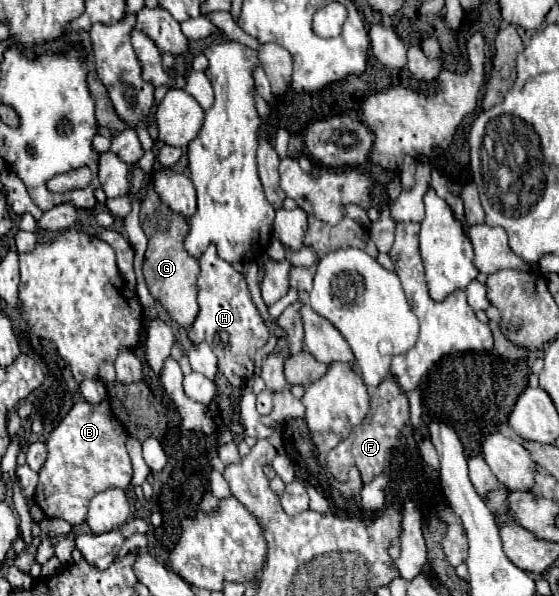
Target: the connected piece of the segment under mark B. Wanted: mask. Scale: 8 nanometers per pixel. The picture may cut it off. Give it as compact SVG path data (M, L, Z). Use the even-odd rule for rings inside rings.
M79 400L73 404L69 414L45 440L47 460L39 470L39 484L35 502L43 514L53 520L61 518L73 526L81 524L87 516L91 498L105 488L127 488L131 482L131 460L125 450L127 432L121 422L113 416L109 402L97 406Z

